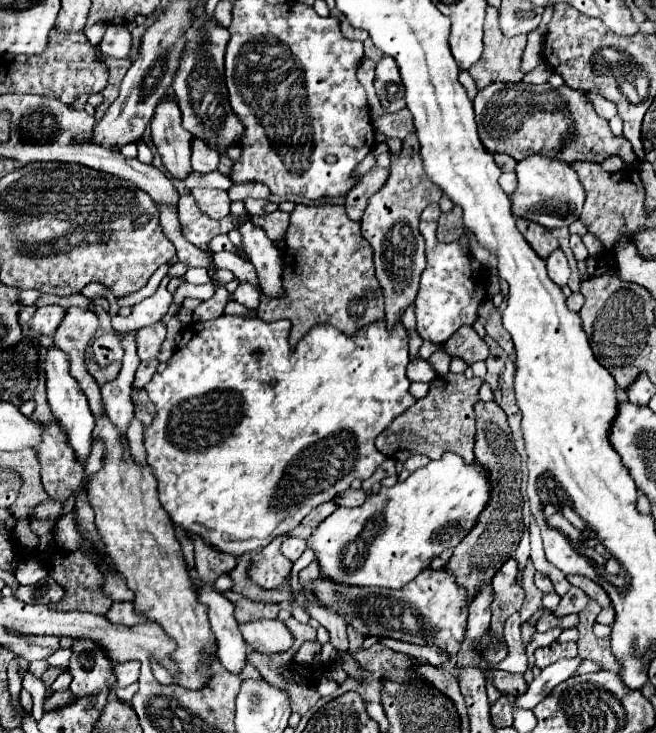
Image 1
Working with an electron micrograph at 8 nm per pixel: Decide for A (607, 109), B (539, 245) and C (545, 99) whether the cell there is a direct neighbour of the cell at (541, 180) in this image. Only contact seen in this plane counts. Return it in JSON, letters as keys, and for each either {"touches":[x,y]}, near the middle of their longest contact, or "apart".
{"A":"apart","B":{"touches":[534,222]},"C":{"touches":[544,156]}}

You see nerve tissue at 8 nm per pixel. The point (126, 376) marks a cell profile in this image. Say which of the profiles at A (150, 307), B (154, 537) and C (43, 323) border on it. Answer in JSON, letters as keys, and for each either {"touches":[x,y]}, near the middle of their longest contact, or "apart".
{"A":{"touches":[128,331]},"B":{"touches":[112,422]},"C":"apart"}

